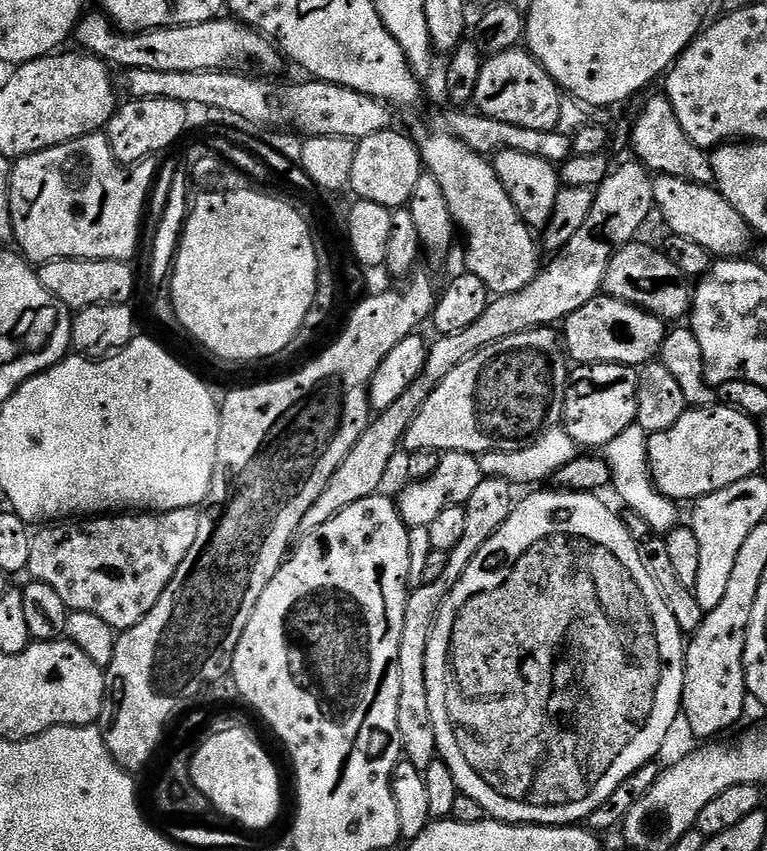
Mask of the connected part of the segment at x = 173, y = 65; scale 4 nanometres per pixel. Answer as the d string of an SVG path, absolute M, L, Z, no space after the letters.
M90 11L80 20L74 40L87 55L96 56L109 65L117 64L120 70L141 68L142 70L206 70L244 66L247 60L261 64L268 72L280 68L282 53L267 36L260 35L255 28L241 24L235 18L217 18L201 24L183 24L173 28L152 28L148 32L127 33L115 27L107 15Z

